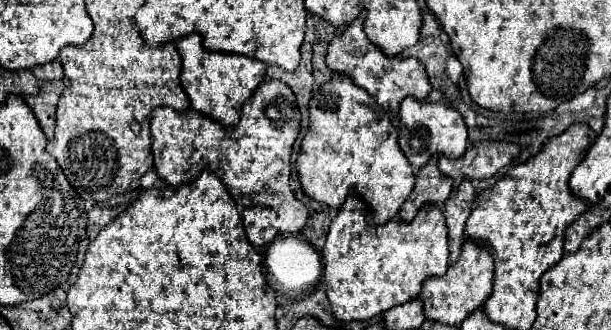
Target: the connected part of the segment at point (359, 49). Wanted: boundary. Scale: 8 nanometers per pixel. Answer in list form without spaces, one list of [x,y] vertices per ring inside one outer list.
[[[359,16],[351,26],[347,26],[343,32],[335,32],[325,58],[329,70],[335,74],[345,74],[357,84],[359,88],[365,88],[379,106],[389,114],[391,120],[395,120],[399,104],[403,98],[411,96],[417,100],[425,100],[431,92],[431,84],[425,72],[425,66],[415,58],[385,58],[383,52],[369,42],[369,38],[363,32],[363,16]]]

